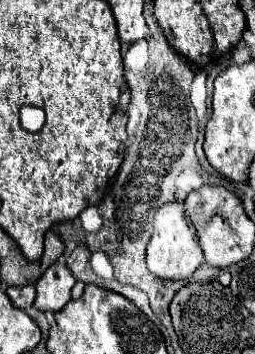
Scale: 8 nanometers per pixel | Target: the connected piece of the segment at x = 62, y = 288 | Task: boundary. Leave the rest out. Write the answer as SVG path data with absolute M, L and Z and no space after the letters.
M54 262L50 270L46 270L36 284L34 306L42 312L60 312L68 304L70 290L74 284L76 280L68 270L68 266Z

